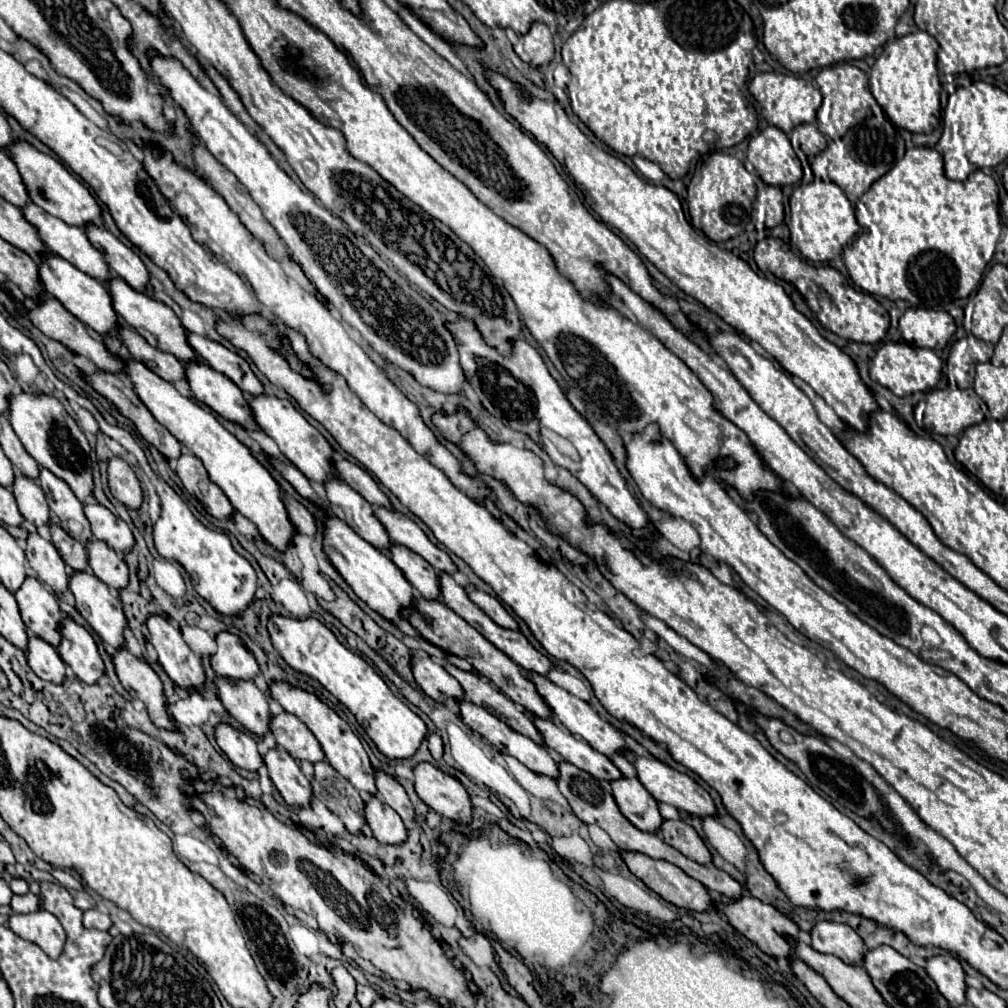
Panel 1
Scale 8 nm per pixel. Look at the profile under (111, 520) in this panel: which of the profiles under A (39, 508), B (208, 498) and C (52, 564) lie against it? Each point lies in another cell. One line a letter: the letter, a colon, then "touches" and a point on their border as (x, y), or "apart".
A: apart
B: apart
C: apart

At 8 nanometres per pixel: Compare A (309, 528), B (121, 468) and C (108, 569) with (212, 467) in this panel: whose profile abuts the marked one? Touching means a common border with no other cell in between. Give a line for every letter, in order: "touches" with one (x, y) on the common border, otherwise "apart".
A: touches (288, 513)
B: apart
C: apart

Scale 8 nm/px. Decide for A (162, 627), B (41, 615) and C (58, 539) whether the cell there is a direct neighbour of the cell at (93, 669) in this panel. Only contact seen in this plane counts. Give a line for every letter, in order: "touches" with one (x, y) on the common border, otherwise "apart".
A: apart
B: touches (59, 629)
C: apart

